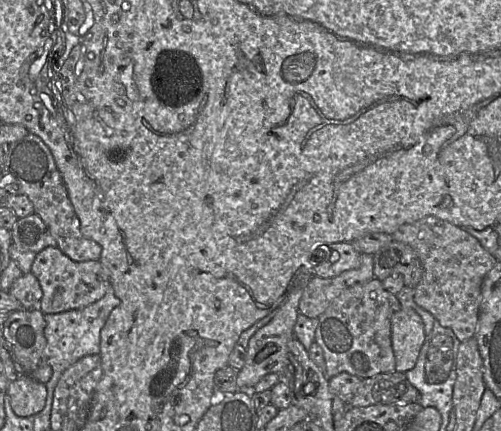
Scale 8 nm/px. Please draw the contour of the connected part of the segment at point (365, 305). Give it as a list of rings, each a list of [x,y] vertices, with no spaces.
[[[376,278],[365,283],[355,284],[337,296],[325,312],[318,317],[315,331],[315,343],[324,352],[326,378],[330,379],[342,372],[347,372],[361,379],[366,379],[380,373],[396,371],[391,342],[391,317],[401,308],[397,297],[385,290],[382,282]]]

